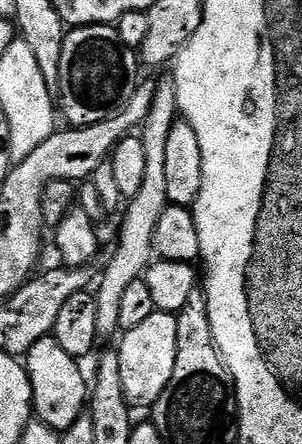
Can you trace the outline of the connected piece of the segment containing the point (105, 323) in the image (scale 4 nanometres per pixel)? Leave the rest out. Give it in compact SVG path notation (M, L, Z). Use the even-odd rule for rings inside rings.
M165 76L161 83L156 83L151 108L147 112L139 137L147 155L147 172L143 176L143 184L134 198L128 199L124 207L125 215L121 218L121 231L117 234L117 247L105 266L105 271L99 274L95 282L95 328L98 339L105 340L113 333L121 330L119 324L119 307L121 298L130 284L143 277L154 261L153 241L155 228L159 225L159 216L170 206L167 200L167 183L164 177L164 159L167 148L167 136L171 136L171 128L179 120L177 109L177 93L172 77Z

